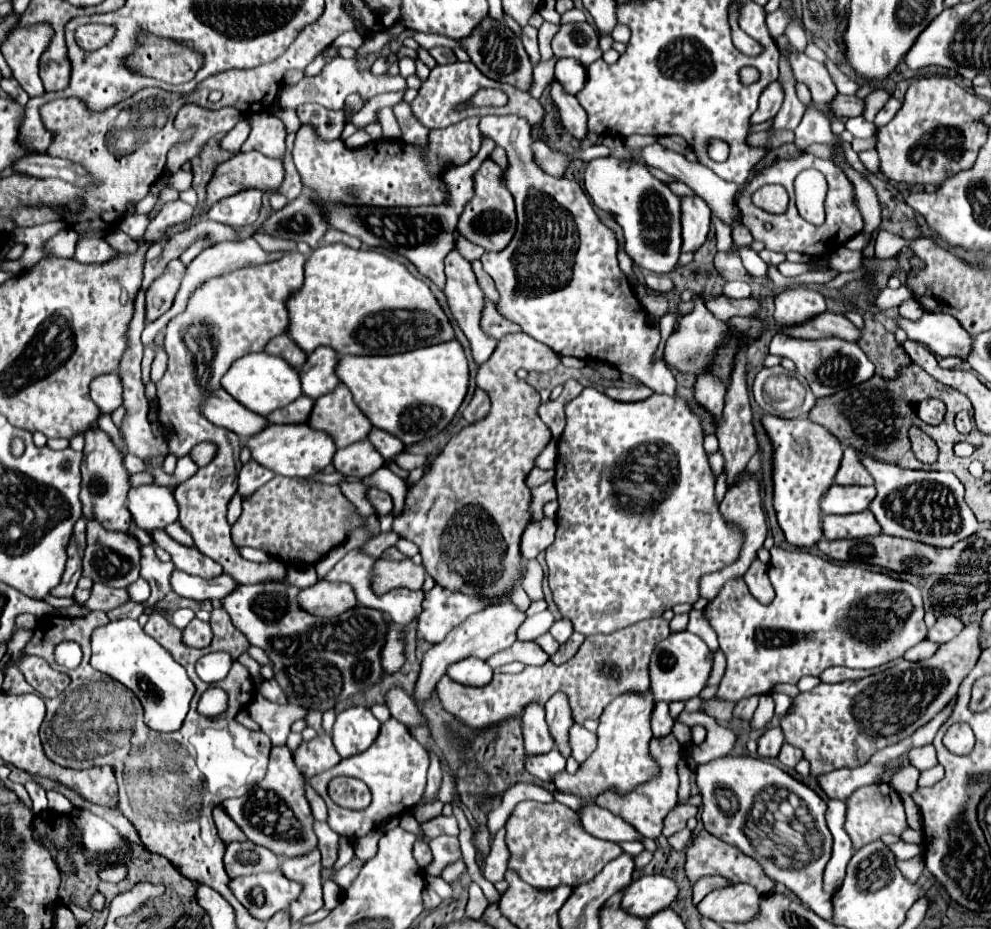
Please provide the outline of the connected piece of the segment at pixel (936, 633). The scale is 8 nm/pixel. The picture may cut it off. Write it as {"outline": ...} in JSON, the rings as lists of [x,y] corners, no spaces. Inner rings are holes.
{"outline":[[[939,617],[935,627],[929,631],[929,639],[937,641],[937,643],[947,643],[953,637],[957,637],[963,627],[965,625],[957,617]]]}

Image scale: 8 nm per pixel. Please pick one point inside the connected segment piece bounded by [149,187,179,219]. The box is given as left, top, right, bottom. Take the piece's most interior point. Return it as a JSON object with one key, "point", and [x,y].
{"point":[168,194]}

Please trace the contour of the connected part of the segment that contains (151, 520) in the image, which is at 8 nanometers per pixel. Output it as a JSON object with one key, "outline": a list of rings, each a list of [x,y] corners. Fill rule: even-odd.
{"outline":[[[139,485],[129,493],[129,511],[141,529],[165,529],[177,519],[173,491],[161,485]]]}

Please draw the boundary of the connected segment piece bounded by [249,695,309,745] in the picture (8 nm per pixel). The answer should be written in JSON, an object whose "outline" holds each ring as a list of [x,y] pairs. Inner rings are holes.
{"outline":[[[255,695],[249,705],[249,715],[259,723],[261,731],[271,737],[273,745],[285,745],[291,723],[305,717],[307,713],[309,709],[301,705],[277,705],[267,701],[263,695]]]}

